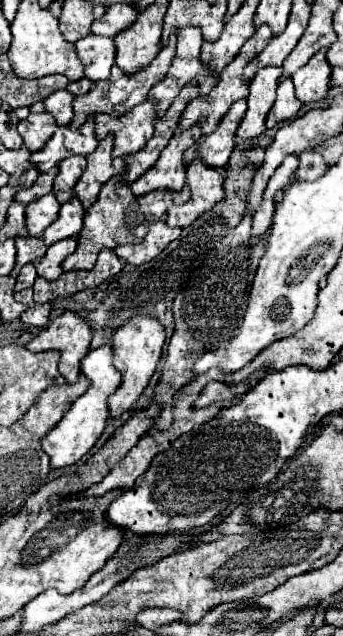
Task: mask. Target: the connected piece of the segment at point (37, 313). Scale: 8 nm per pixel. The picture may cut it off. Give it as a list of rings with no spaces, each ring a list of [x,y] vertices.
[[[35,304],[33,308],[27,308],[21,314],[21,322],[27,326],[45,326],[49,322],[49,312],[51,312],[51,304]]]

